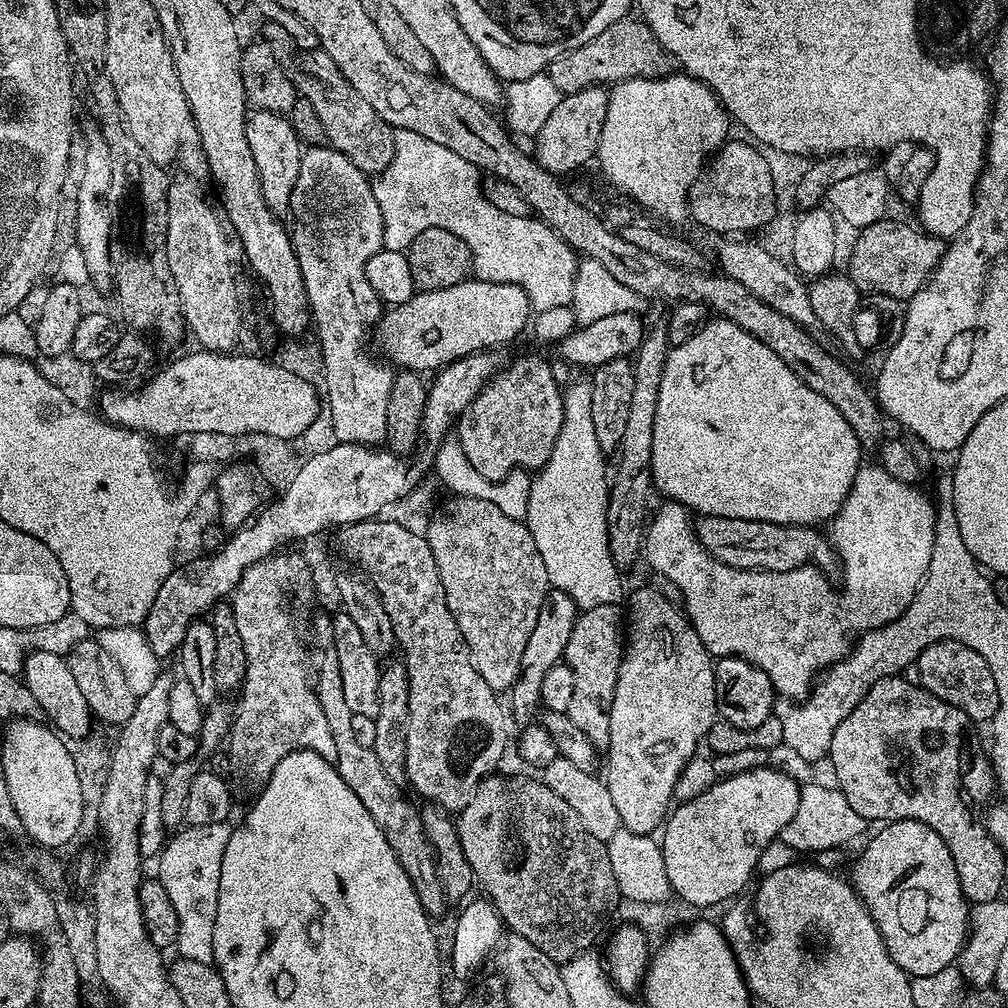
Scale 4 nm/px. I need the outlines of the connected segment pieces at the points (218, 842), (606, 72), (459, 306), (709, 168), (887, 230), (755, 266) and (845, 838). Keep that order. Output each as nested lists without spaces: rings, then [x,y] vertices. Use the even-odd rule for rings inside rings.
[[[227,823],[197,824],[177,831],[160,852],[158,879],[174,902],[180,934],[179,955],[185,960],[212,964],[212,935],[218,910],[218,878],[222,874],[222,854],[230,842],[232,828]],[[177,835],[177,836],[176,836]]]
[[[625,18],[606,26],[598,38],[582,42],[582,46],[563,52],[547,66],[550,82],[558,86],[561,94],[581,92],[593,86],[615,86],[622,80],[642,80],[667,76],[673,71],[674,61],[659,44],[643,19]]]
[[[469,278],[461,284],[446,286],[442,290],[417,291],[409,300],[391,305],[379,317],[379,324],[380,344],[385,352],[383,355],[393,365],[400,364],[396,366],[409,372],[432,374],[464,356],[473,356],[475,352],[493,350],[499,344],[510,343],[527,324],[529,327],[530,305],[524,291],[513,284],[491,284],[485,280]]]
[[[729,139],[707,161],[688,192],[688,216],[712,232],[748,234],[744,232],[770,223],[776,212],[778,193],[766,159],[755,143],[744,140]]]
[[[885,218],[855,233],[846,274],[861,293],[892,296],[904,302],[930,279],[933,270],[940,265],[946,244],[941,237],[914,228]]]
[[[728,238],[725,244],[716,248],[716,260],[720,263],[719,271],[723,275],[734,278],[762,302],[766,302],[774,310],[791,316],[805,325],[816,324],[816,315],[810,306],[808,284],[789,265],[784,265],[772,252],[767,252],[760,244],[747,244],[744,238]]]
[[[804,784],[800,790],[798,806],[786,822],[778,840],[793,849],[796,854],[802,852],[824,852],[827,848],[840,848],[863,834],[866,821],[850,807],[839,787],[827,788],[824,784]]]

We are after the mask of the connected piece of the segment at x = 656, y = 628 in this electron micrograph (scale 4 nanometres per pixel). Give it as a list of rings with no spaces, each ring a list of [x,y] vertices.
[[[640,588],[628,600],[628,612],[626,608],[626,643],[624,655],[620,657],[620,669],[618,670],[618,682],[614,686],[614,698],[608,715],[608,776],[606,783],[610,790],[610,799],[614,807],[618,809],[618,818],[621,825],[628,831],[637,832],[639,835],[647,836],[655,833],[663,825],[670,809],[674,804],[676,794],[676,783],[687,764],[693,763],[696,747],[701,747],[702,741],[707,737],[710,726],[717,719],[716,710],[716,670],[713,657],[706,650],[702,638],[692,629],[692,622],[679,607],[671,604],[669,597],[656,588]]]

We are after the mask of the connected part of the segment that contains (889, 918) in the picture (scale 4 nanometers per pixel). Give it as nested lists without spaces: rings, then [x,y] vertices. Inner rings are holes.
[[[893,820],[881,828],[884,829],[865,846],[864,853],[857,858],[850,880],[856,895],[867,908],[868,915],[876,923],[893,962],[909,977],[927,978],[957,963],[964,942],[968,939],[970,905],[962,894],[958,870],[954,870],[954,858],[950,858],[946,842],[942,842],[942,838],[938,838],[930,826],[917,820]]]

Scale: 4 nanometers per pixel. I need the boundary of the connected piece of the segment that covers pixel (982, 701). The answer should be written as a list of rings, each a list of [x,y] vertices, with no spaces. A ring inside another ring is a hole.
[[[935,640],[920,652],[914,665],[920,671],[918,683],[930,694],[934,694],[942,702],[957,708],[969,721],[984,720],[991,722],[998,710],[998,686],[994,686],[994,674],[990,674],[990,666],[970,646],[957,640]]]

